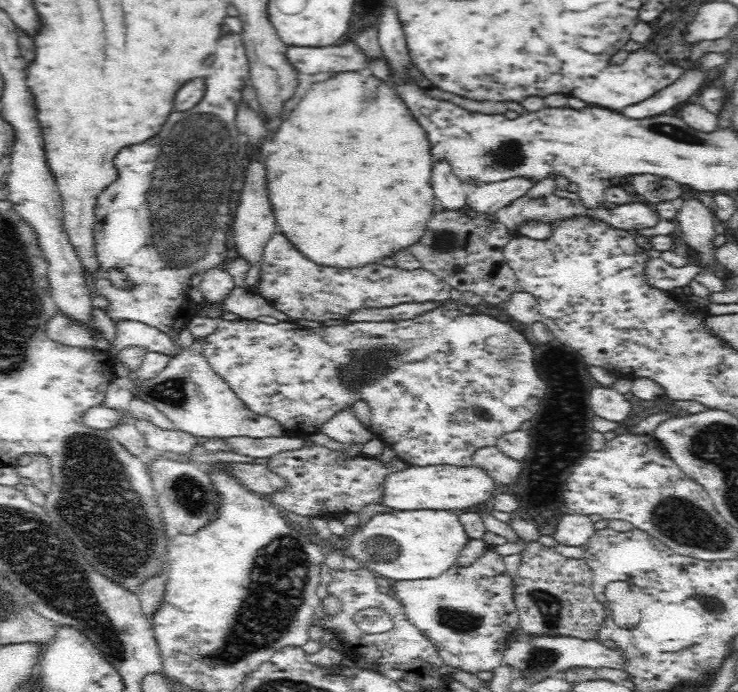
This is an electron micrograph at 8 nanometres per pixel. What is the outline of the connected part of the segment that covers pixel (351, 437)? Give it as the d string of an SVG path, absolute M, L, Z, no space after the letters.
M350 410L339 412L320 430L328 440L349 446L360 446L375 438L370 428L363 427Z

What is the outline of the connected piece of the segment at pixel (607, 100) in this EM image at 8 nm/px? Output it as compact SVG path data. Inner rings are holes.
M642 46L635 52L629 52L622 64L606 66L600 69L598 78L594 78L586 86L576 88L574 94L584 98L590 104L606 106L606 108L612 108L612 110L622 110L624 106L636 104L636 102L656 94L658 90L670 84L670 81L674 80L680 71L680 68L669 65L658 53L653 52L650 47Z

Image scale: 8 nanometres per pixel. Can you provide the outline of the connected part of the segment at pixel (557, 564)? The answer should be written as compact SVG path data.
M537 541L524 544L514 577L512 599L518 615L518 627L526 639L597 641L605 614L604 606L592 592L592 576L591 570L580 559L564 557L554 548Z

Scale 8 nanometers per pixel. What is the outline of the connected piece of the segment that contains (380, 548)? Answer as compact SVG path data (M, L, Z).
M452 510L392 511L370 516L361 527L355 528L352 536L344 538L341 551L379 576L411 581L440 575L452 566L458 551L469 539L459 516Z

